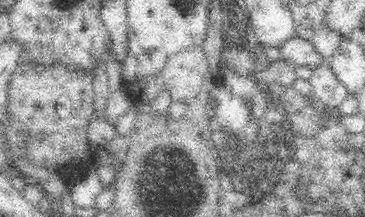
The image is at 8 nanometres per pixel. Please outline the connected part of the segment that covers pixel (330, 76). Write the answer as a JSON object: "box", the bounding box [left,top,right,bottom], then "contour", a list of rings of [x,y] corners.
{"box":[309,62,347,113],"contour":[[[328,62],[312,69],[309,82],[312,84],[315,96],[321,100],[322,104],[325,102],[325,106],[333,113],[337,104],[341,104],[341,100],[347,96],[345,88],[339,84]]]}

